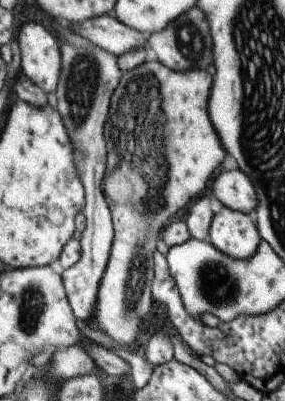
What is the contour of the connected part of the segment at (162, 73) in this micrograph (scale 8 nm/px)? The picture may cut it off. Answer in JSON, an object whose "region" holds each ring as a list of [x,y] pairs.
{"region":[[[149,57],[131,70],[124,71],[110,96],[103,125],[107,154],[101,188],[111,215],[113,238],[86,326],[108,335],[121,349],[132,349],[134,340],[142,331],[144,319],[150,313],[152,255],[161,229],[171,221],[174,213],[190,203],[192,197],[196,199],[204,195],[214,169],[226,155],[206,117],[211,81],[205,70],[174,71]]]}

